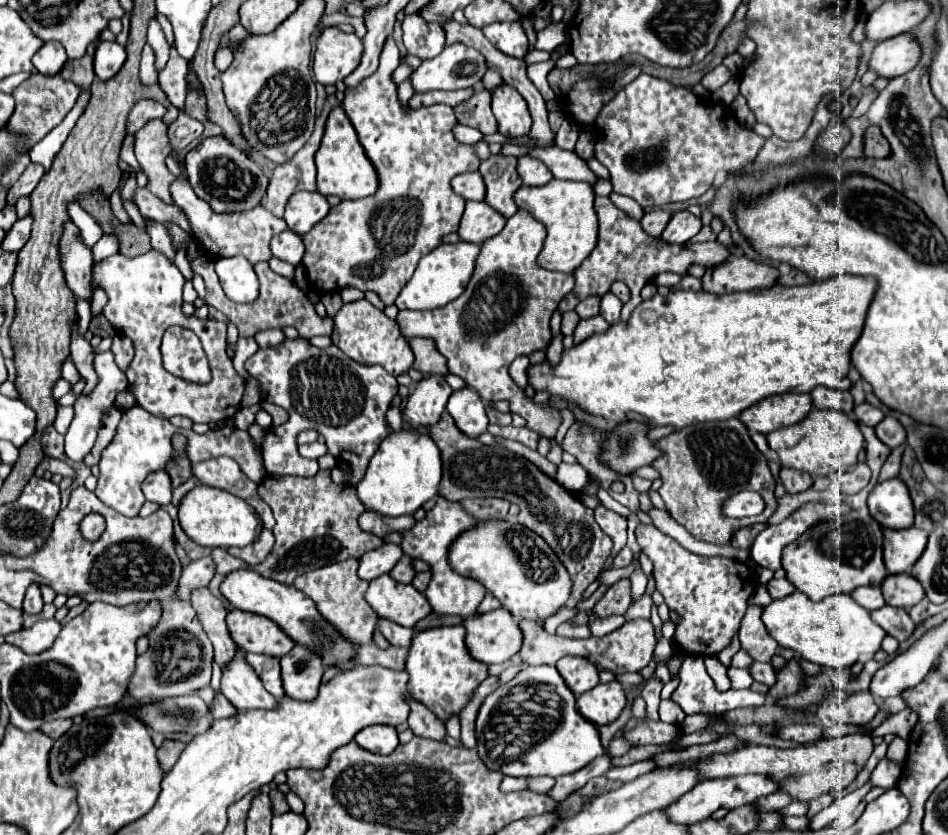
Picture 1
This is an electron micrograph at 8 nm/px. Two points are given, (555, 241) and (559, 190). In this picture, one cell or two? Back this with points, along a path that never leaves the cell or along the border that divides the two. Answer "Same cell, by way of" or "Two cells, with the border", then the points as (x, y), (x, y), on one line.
Same cell, by way of (558, 243), (561, 229)

